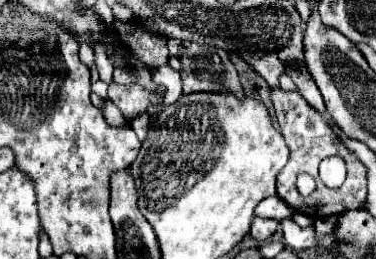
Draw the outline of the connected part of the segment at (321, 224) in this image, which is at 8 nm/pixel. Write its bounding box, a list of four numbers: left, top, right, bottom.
[314,217,336,235]

